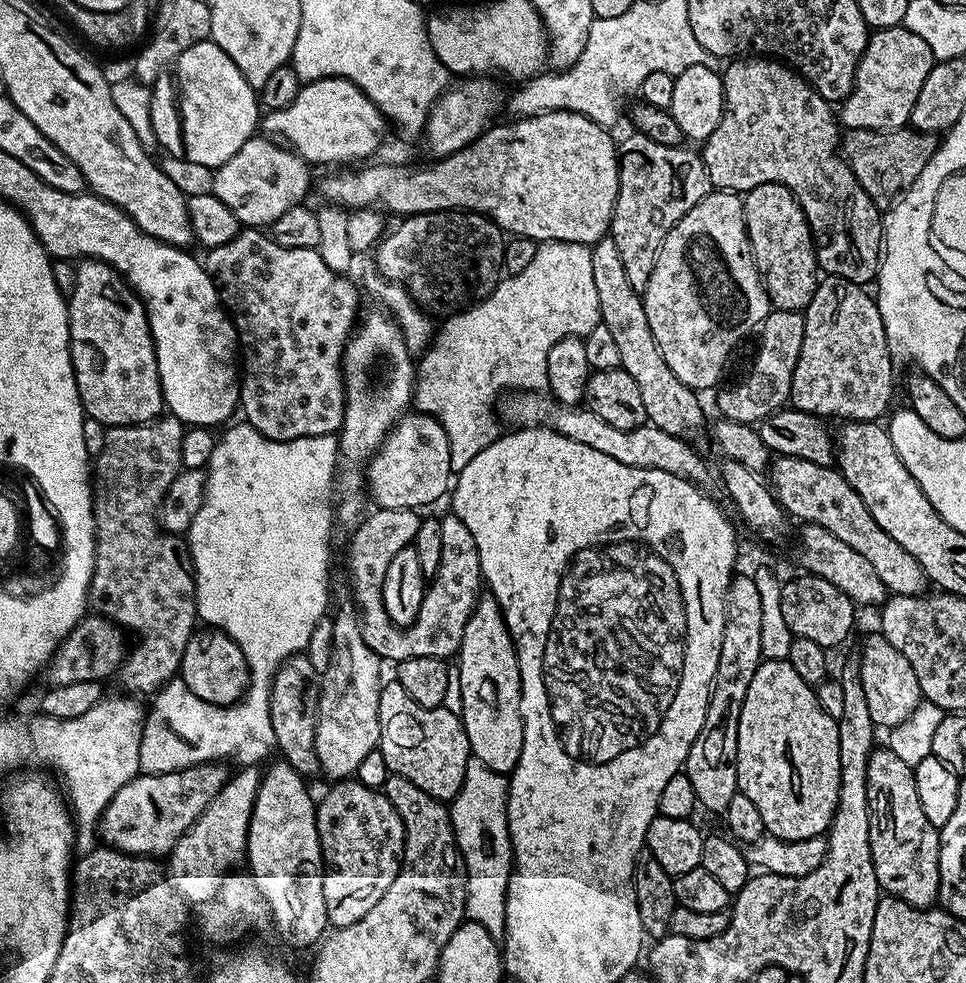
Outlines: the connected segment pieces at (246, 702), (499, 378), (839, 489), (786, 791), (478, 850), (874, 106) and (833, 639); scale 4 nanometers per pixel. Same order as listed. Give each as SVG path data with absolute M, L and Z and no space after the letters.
M240 422L237 428L232 427L219 433L214 454L210 454L202 506L198 506L198 514L190 522L186 543L196 578L197 617L205 625L227 632L242 650L250 665L250 683L243 700L215 710L192 712L191 699L149 703L140 747L140 771L146 776L228 759L236 766L256 766L259 760L267 761L267 756L276 752L274 725L270 723L272 680L281 664L307 649L314 626L329 611L328 531L332 520L334 524L334 481L340 455L337 433L271 440L253 424Z
M557 240L541 243L526 270L513 276L505 275L486 299L449 315L441 328L439 325L432 343L418 360L414 404L419 411L434 417L446 430L453 473L460 473L474 454L495 442L498 416L494 409L505 393L509 390L543 393L547 389L546 358L554 342L567 336L585 336L594 330L594 326L601 324L591 253L591 247L586 244Z
M776 456L770 464L771 472L770 487L776 503L785 513L789 517L797 516L804 524L822 526L822 530L834 534L834 538L842 538L850 550L858 550L858 554L862 554L862 558L874 566L878 578L882 578L885 589L891 595L923 596L929 591L930 581L922 566L918 566L918 558L902 550L902 546L898 546L898 542L894 542L894 538L890 538L890 534L886 534L886 530L874 522L870 510L866 510L866 502L858 498L854 486L846 482L839 468L818 466L818 462L793 456Z
M761 659L758 670L754 670L754 678L750 678L750 690L746 690L746 698L742 702L742 714L738 718L738 750L736 751L736 786L758 811L762 813L765 833L769 836L777 836L780 840L801 840L802 838L814 838L824 836L832 826L832 815L836 813L838 802L838 786L840 785L840 767L838 766L838 730L839 723L830 717L820 705L817 693L813 685L802 680L801 675L794 670L787 660Z
M472 758L458 794L450 801L452 829L466 872L466 906L468 920L484 926L490 938L504 939L506 890L512 873L512 839L508 829L508 781L502 772L490 770L482 761Z
M877 28L868 37L868 45L858 62L858 70L854 78L854 86L850 94L839 105L838 120L845 129L861 128L875 132L888 132L891 128L903 128L912 119L914 101L922 91L922 82L926 82L926 74L930 74L934 57L930 46L918 38L909 28Z
M804 574L796 580L787 580L781 585L782 618L790 627L793 637L808 638L818 646L833 650L848 636L854 624L856 606L844 592L819 576Z

